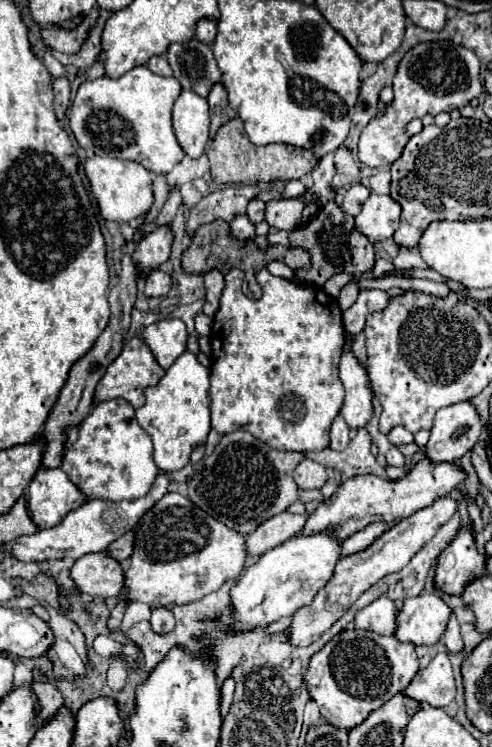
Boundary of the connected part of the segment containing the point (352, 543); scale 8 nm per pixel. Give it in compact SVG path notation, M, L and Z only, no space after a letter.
M370 524L366 526L364 530L356 532L352 538L348 538L344 544L342 544L342 556L348 556L348 554L354 554L354 552L360 552L364 548L368 548L384 530L388 530L392 524Z

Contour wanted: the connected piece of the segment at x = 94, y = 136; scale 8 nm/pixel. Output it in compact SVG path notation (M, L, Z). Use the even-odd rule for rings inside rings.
M134 66L120 78L108 78L100 76L96 80L84 80L78 86L76 98L70 106L70 128L78 140L78 144L98 156L110 156L110 158L122 158L122 160L134 160L148 168L154 174L168 174L186 154L180 148L174 130L172 130L172 104L180 94L180 82L174 76L156 76L154 72L148 70L148 66ZM114 112L122 116L132 130L114 130Z

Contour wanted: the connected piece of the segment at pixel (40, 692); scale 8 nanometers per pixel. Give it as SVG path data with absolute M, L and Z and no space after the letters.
M38 668L32 670L32 690L38 696L38 702L42 706L42 710L40 710L40 724L44 724L64 704L62 694L58 692L58 688Z

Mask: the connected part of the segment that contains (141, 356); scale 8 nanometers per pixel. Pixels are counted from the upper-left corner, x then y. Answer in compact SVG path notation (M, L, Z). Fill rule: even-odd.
M132 338L124 342L122 354L108 366L104 378L98 382L96 386L96 404L104 402L104 400L112 400L112 398L124 398L128 400L134 408L140 408L144 404L144 390L148 386L156 386L158 380L164 376L164 368L160 368L160 364L156 364L150 348L144 344L144 340L140 338Z

